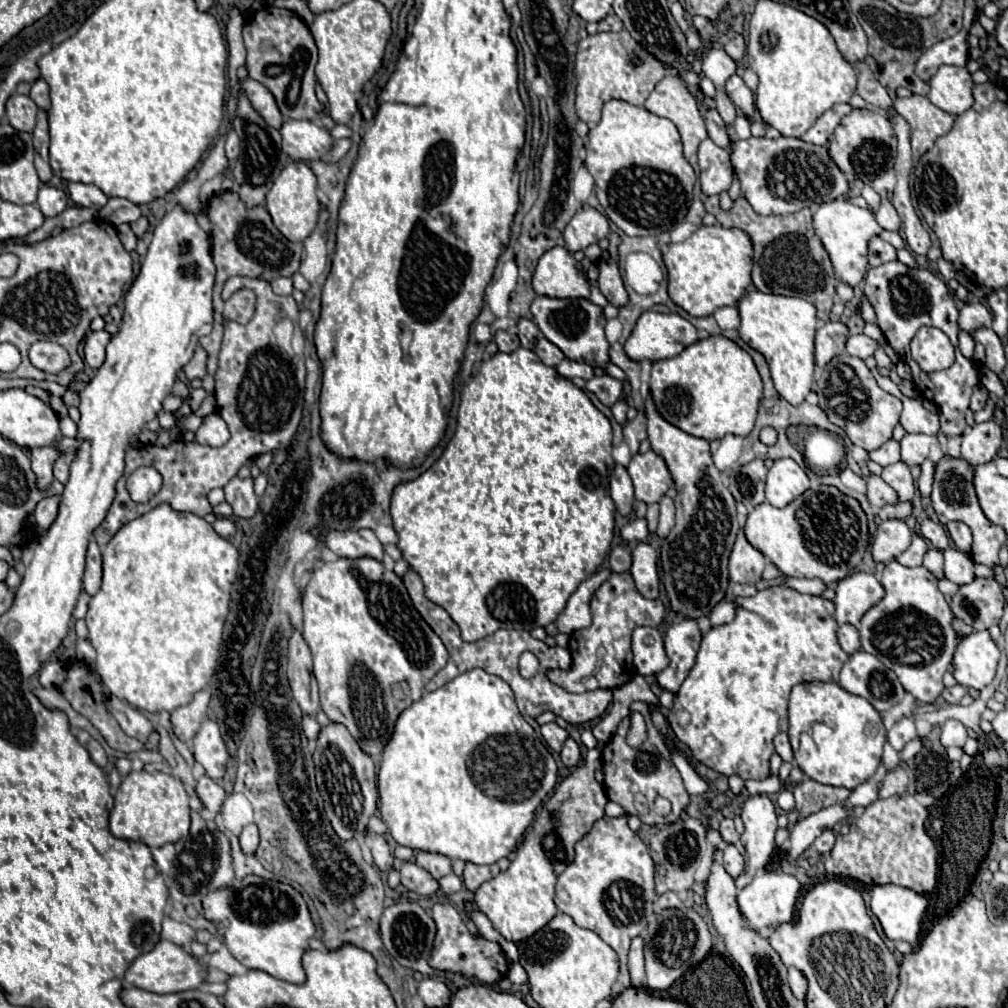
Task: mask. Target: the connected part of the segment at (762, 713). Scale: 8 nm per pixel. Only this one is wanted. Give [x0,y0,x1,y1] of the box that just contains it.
[668,585,848,781]

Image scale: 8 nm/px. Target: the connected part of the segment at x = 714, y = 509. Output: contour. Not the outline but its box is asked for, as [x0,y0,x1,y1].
[646,397,740,619]

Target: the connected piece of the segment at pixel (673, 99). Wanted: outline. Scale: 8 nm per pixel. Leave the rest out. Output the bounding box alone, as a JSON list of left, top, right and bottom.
[644,75,708,161]

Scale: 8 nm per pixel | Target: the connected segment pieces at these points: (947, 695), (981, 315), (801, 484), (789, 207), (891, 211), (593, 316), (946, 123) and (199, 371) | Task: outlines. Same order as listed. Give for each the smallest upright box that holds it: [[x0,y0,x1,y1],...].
[[942,685,964,703],[958,303,992,335],[766,459,810,507],[730,137,848,215],[876,197,900,231],[532,297,610,371],[894,95,954,159],[184,347,208,381]]

